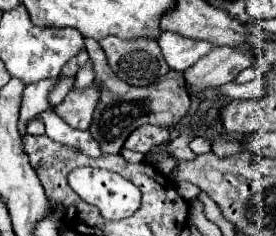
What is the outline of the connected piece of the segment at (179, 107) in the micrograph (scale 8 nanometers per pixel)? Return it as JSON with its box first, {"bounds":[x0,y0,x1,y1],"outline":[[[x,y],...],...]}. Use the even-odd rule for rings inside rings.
{"bounds":[84,40,190,154],"outline":[[[84,40],[86,50],[90,54],[90,60],[94,62],[96,70],[96,84],[102,88],[102,100],[98,104],[98,112],[94,112],[94,124],[90,126],[92,138],[100,144],[100,150],[104,154],[120,154],[126,138],[140,128],[142,124],[154,124],[154,126],[164,126],[172,128],[180,120],[190,116],[190,98],[184,88],[184,78],[178,72],[168,72],[162,80],[150,86],[130,86],[114,72],[110,72],[110,66],[106,64],[104,52],[96,40]]]}

